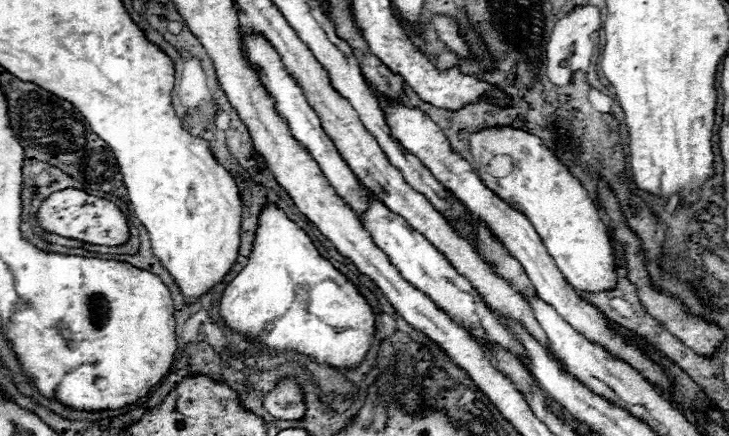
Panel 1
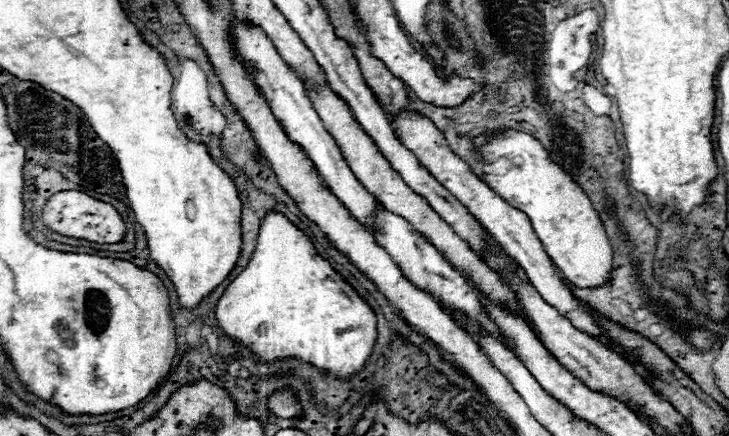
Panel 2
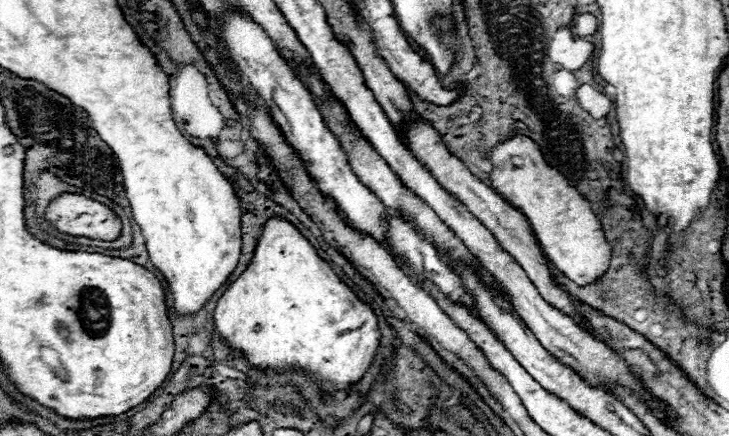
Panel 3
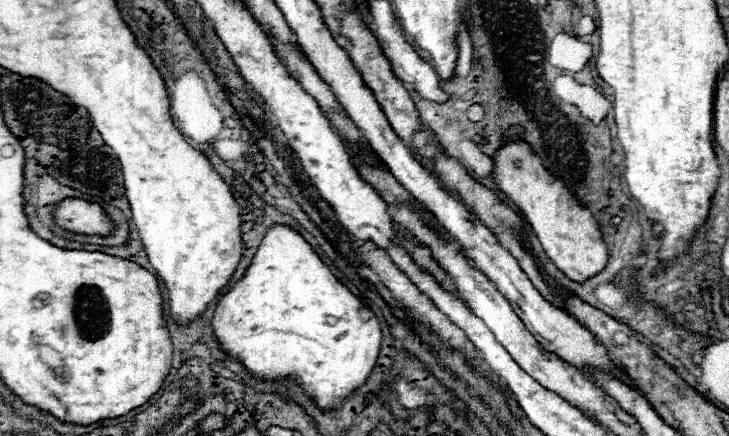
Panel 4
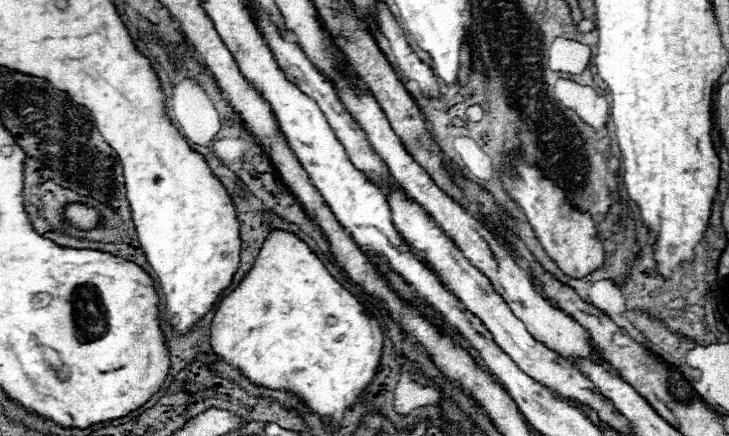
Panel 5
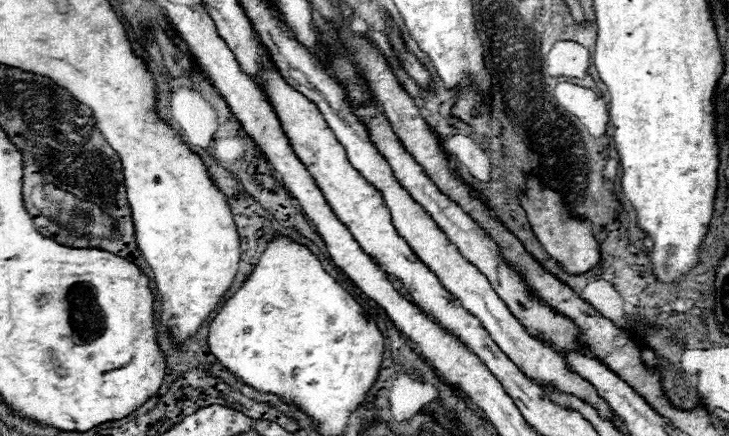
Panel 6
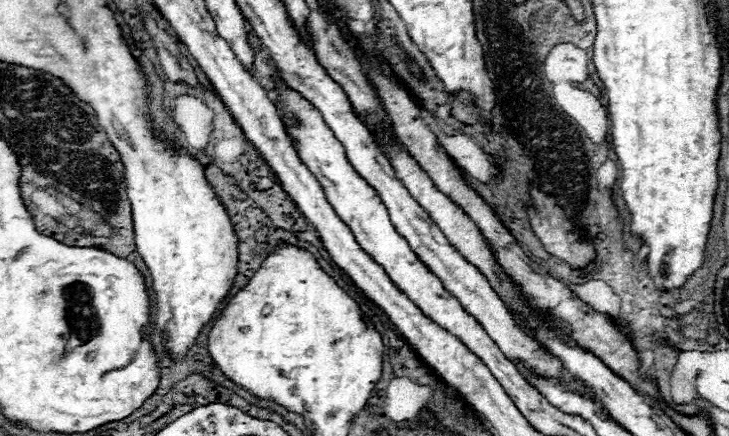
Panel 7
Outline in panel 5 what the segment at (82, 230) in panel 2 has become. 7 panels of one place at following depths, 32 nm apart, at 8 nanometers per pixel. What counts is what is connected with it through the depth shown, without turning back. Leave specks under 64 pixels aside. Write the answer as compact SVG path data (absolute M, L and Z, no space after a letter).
M72 204L68 206L66 210L66 218L70 220L72 226L78 226L78 228L94 228L98 224L98 212L92 210L92 208L86 208L82 204Z

